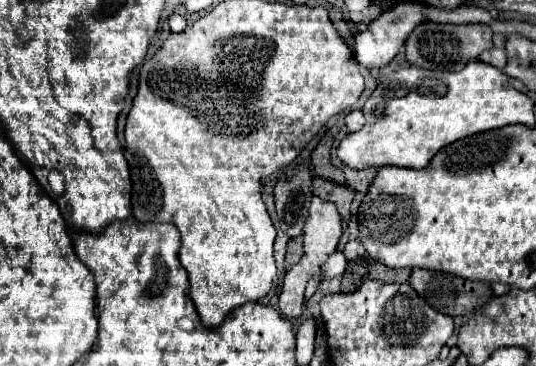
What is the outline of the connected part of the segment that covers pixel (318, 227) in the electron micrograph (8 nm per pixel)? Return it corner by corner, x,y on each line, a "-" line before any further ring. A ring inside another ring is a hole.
314,197
314,199
312,199
312,205
310,205
310,215
308,215
306,225
304,225
304,255
302,255
302,259
300,259
290,271
286,271
284,277
282,277
280,313
282,313
286,319
302,317
302,313
304,313
304,289
306,289
306,283
308,283
312,277
322,279
320,269
322,269
322,265
326,263
326,259
336,251
340,233
342,233
342,221
340,221
340,215
338,215
338,209
334,207
334,203
326,203
326,201
318,199
318,197

